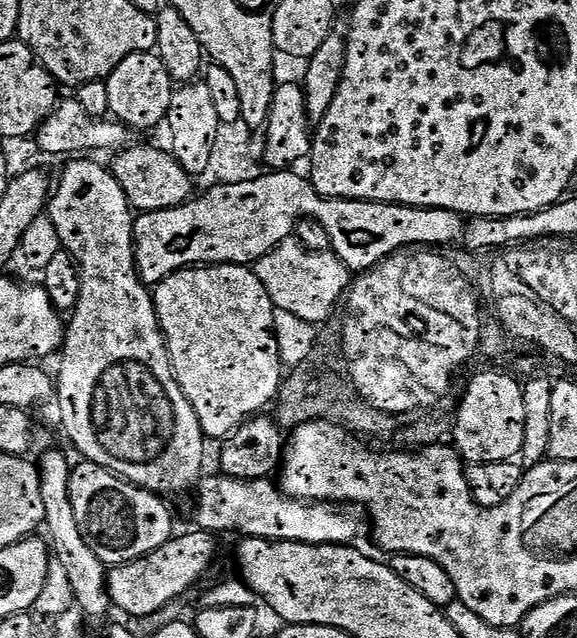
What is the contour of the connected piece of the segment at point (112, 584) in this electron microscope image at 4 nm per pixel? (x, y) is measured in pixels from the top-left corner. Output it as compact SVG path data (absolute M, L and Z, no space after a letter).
M192 529L186 535L178 534L155 549L155 553L144 555L130 563L114 566L107 575L107 586L112 606L126 611L129 617L150 615L163 609L168 603L180 600L184 591L189 591L205 575L205 570L213 563L217 543L212 534L200 529Z

